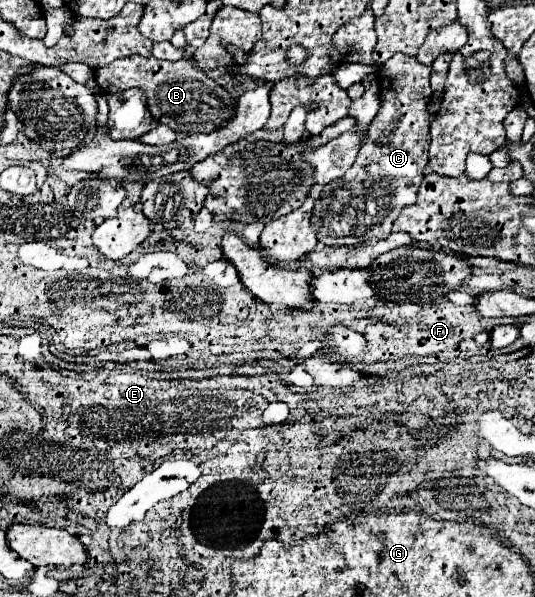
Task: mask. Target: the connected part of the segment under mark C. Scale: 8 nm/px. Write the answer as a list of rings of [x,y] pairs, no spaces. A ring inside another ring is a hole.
[[[455,20],[441,30],[429,32],[415,56],[421,64],[405,54],[395,54],[383,64],[383,68],[379,70],[381,110],[369,126],[369,134],[357,154],[357,160],[343,178],[333,180],[329,186],[325,186],[321,198],[315,200],[313,230],[317,234],[317,240],[327,246],[313,250],[305,258],[311,266],[321,270],[367,268],[379,254],[387,250],[387,242],[381,238],[387,238],[391,234],[391,226],[401,208],[415,204],[417,188],[425,176],[423,170],[429,162],[429,66],[441,52],[457,52],[461,46],[465,46],[467,38],[469,34],[465,26]],[[367,240],[381,242],[373,246],[363,244]]]

